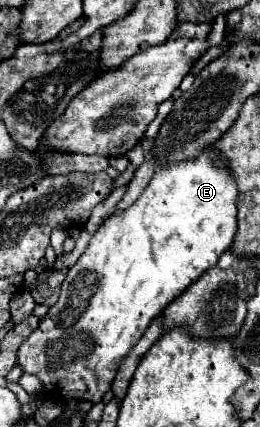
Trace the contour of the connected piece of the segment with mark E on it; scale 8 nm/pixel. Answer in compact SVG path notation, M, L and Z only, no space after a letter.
M205 146L199 150L197 156L193 158L187 158L183 162L171 162L169 166L161 168L159 172L155 172L155 176L151 178L149 186L141 192L141 196L123 212L115 212L111 214L101 226L99 230L93 234L87 250L79 256L79 260L69 268L67 276L65 276L65 282L61 284L61 294L59 294L59 300L55 306L51 306L49 314L41 320L39 328L21 344L19 348L19 354L17 354L17 362L23 366L23 372L27 374L35 374L47 392L51 394L57 394L61 400L67 400L67 398L79 398L79 400L89 400L89 402L99 402L103 398L103 394L111 388L111 382L117 374L117 368L121 364L121 360L125 358L125 354L137 344L137 340L141 338L141 334L145 332L145 328L149 326L149 322L161 314L167 304L177 298L187 286L191 286L205 270L209 270L209 266L213 266L213 262L217 262L217 258L227 250L231 248L233 240L235 240L235 234L237 234L237 184L235 184L235 178L229 170L229 164L225 162L225 158L221 158L221 152L215 150L213 146Z

